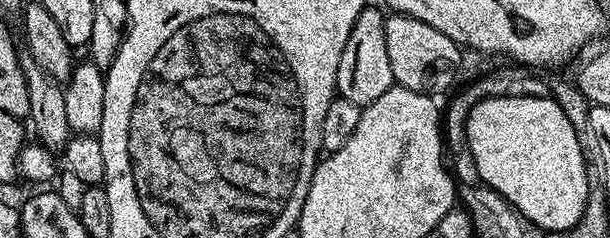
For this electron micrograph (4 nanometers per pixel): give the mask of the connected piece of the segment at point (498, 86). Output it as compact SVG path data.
M506 65L510 67L498 67L495 71L487 73L483 79L475 81L471 87L466 87L447 107L444 107L444 147L448 152L448 163L452 168L452 174L462 187L473 187L479 182L476 161L472 157L472 149L466 140L466 118L470 111L480 100L492 95L507 95L508 97L540 97L551 98L550 84L546 79L542 80L541 74L535 73L525 65Z

